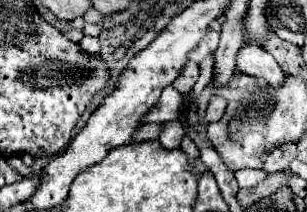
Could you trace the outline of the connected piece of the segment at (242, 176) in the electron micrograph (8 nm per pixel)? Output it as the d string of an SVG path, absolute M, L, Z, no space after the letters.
M242 169L236 175L236 181L242 189L250 189L250 187L256 187L258 183L262 183L266 179L266 173L262 169Z

